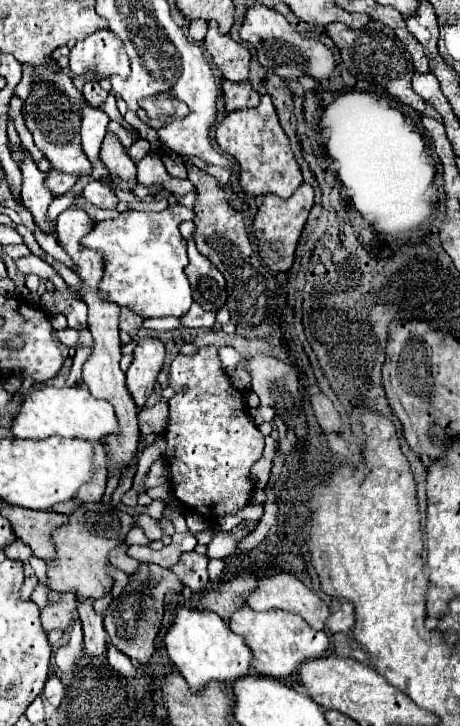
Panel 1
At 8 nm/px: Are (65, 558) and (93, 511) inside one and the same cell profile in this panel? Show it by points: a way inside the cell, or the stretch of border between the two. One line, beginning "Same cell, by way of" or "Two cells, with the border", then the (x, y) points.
Same cell, by way of (81, 537)

